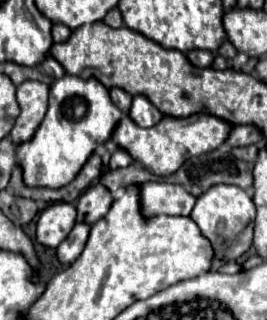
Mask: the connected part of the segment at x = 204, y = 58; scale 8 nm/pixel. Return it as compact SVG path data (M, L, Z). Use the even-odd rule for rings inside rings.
M190 50L186 56L194 66L200 66L200 68L208 68L214 60L214 54L210 50Z

